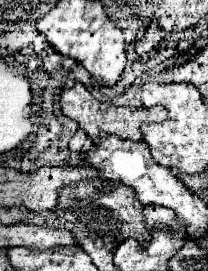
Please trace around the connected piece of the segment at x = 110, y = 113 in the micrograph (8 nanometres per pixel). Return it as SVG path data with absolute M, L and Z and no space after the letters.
M76 81L72 87L68 87L66 91L60 93L60 109L66 117L78 121L78 125L88 133L88 137L92 141L96 141L100 135L116 135L116 137L122 137L122 139L132 139L132 141L140 141L142 139L142 131L140 131L140 125L142 123L158 123L158 121L164 121L168 111L164 107L152 107L152 109L144 109L144 107L116 107L116 105L110 105L110 103L100 103L96 101L90 91L80 83Z

